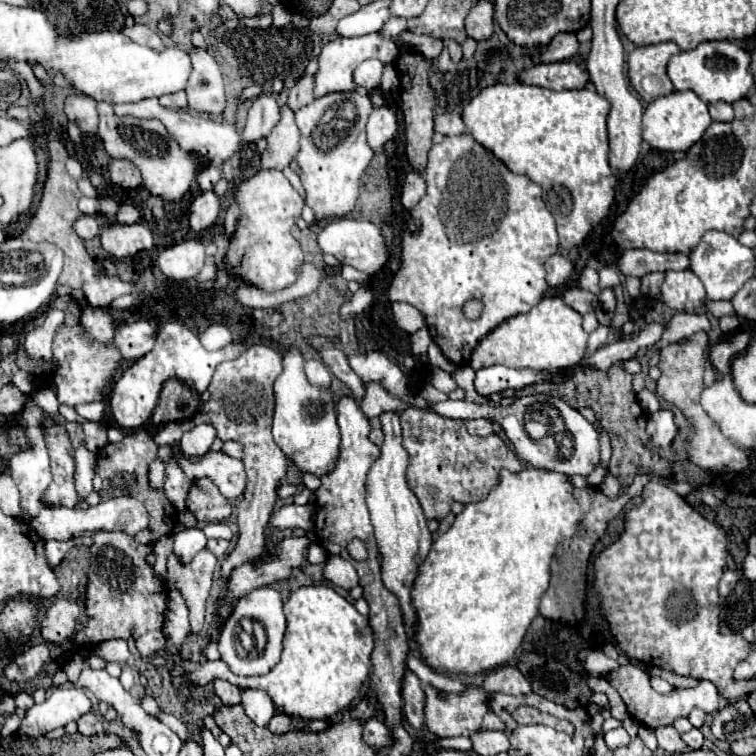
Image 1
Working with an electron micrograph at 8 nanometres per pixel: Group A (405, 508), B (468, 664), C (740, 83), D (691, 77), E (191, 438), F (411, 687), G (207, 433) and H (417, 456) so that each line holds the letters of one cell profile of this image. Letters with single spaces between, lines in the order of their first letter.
A
B
C D
E G
F
H

